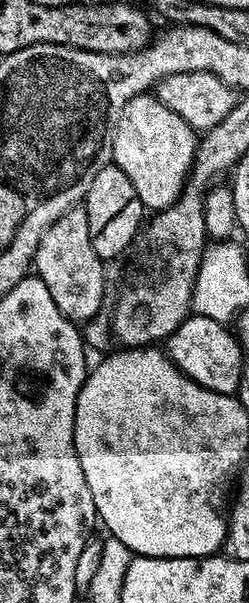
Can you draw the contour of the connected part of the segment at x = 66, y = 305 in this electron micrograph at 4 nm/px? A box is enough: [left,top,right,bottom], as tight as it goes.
[34,205,105,325]

